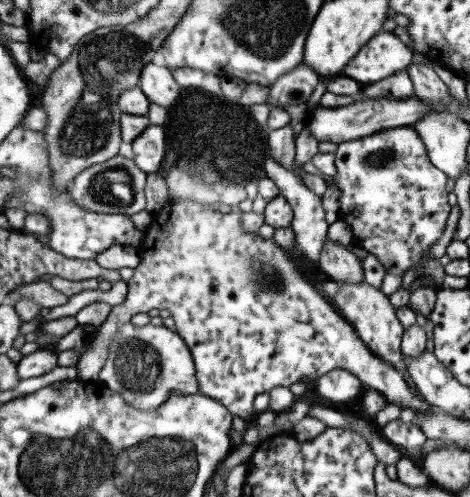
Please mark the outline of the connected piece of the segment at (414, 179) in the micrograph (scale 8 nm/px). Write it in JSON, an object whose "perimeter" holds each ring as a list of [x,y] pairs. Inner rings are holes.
{"perimeter":[[[399,126],[338,143],[334,153],[334,167],[336,175],[332,178],[333,186],[341,192],[339,219],[351,228],[353,242],[374,255],[385,271],[402,276],[411,266],[415,266],[417,278],[429,282],[423,287],[441,287],[444,267],[437,259],[429,257],[429,246],[440,239],[453,209],[447,204],[447,178],[429,162],[417,132],[411,126]]]}

